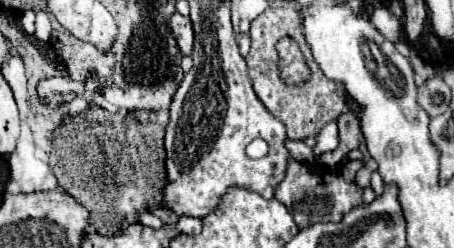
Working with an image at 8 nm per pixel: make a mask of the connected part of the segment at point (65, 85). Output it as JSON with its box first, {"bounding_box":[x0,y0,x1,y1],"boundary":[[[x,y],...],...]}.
{"bounding_box":[38,77,98,105],"boundary":[[[66,77],[44,79],[38,85],[38,93],[40,93],[40,99],[54,103],[54,105],[64,103],[64,101],[72,101],[74,97],[86,97],[86,101],[90,105],[94,105],[92,95],[98,93],[98,81],[94,77],[86,79],[86,83],[76,83],[76,81],[66,79]]]}

